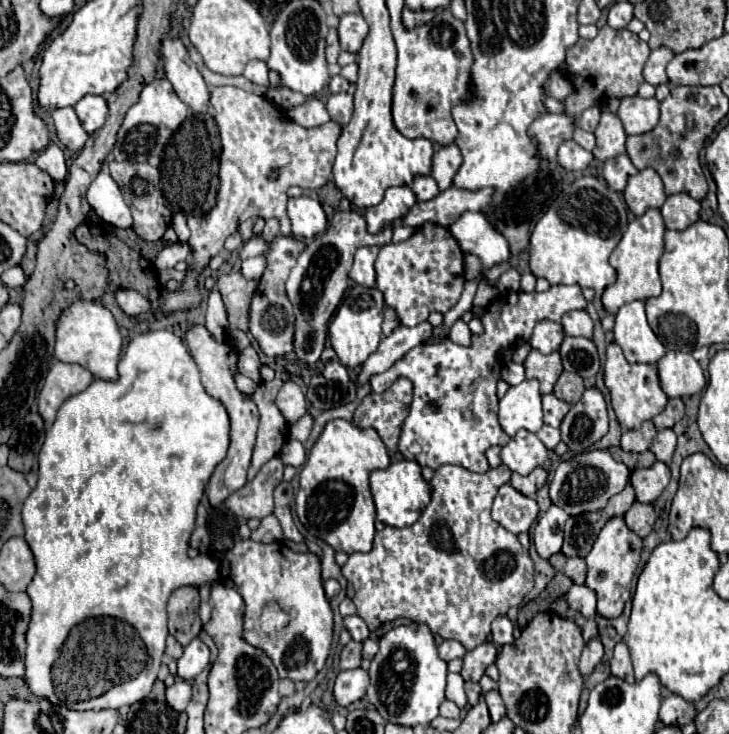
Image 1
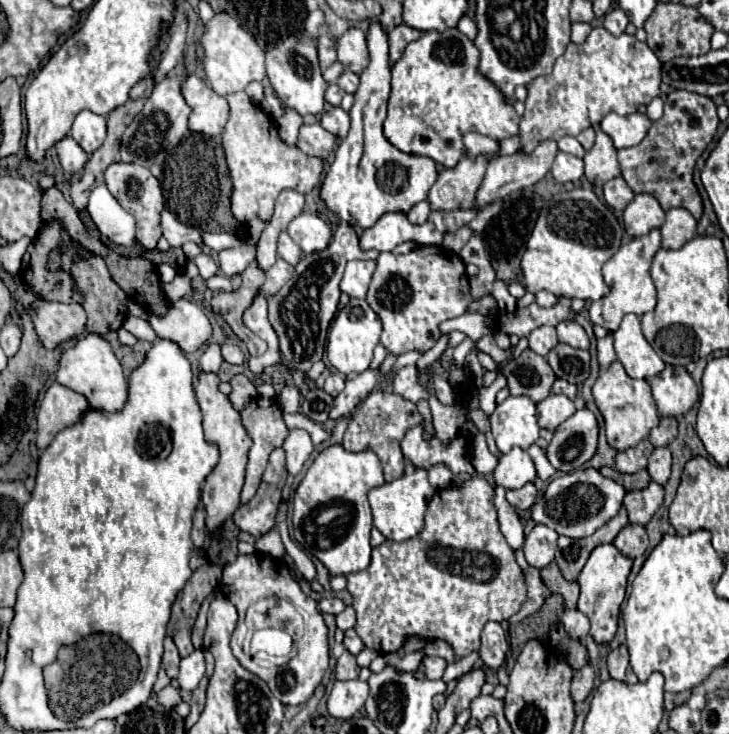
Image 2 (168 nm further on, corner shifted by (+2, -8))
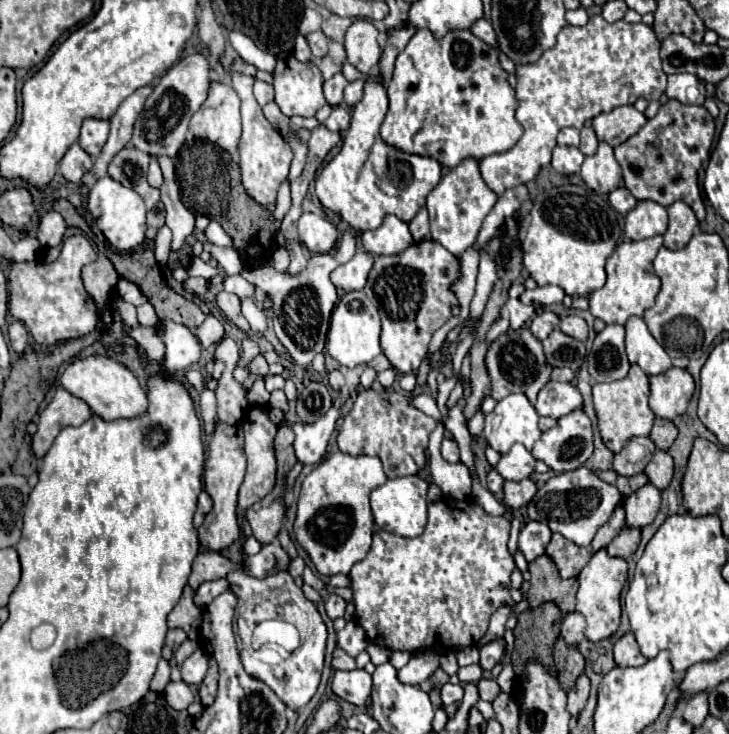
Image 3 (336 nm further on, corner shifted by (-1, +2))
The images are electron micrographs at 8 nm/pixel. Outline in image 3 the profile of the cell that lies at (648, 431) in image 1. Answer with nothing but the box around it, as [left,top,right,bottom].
[614,437,656,477]

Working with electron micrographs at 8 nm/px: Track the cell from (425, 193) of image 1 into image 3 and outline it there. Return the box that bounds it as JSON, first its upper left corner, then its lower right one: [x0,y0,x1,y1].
[408,207,430,241]

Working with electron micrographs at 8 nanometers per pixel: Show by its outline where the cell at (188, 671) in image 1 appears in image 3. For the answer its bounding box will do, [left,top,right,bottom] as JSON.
[180,649,208,685]

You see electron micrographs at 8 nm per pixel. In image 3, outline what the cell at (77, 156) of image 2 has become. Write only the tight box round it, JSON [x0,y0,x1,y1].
[58,143,94,183]

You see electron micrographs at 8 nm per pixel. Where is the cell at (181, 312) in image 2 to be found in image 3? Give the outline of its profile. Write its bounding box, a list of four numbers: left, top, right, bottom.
[196,315,224,347]

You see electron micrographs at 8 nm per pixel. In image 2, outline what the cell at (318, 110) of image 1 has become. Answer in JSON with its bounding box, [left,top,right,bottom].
[297,123,337,159]

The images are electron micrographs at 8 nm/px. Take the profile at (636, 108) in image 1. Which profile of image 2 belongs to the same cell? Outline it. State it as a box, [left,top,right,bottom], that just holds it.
[601,113,651,149]

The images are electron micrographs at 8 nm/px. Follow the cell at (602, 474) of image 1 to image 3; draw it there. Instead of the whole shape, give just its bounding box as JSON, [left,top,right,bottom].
[528,467,620,545]

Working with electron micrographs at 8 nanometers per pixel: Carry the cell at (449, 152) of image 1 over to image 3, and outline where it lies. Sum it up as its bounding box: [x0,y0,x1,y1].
[426,159,498,257]

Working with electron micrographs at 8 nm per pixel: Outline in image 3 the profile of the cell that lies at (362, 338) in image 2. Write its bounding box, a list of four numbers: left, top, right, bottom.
[326,291,382,367]

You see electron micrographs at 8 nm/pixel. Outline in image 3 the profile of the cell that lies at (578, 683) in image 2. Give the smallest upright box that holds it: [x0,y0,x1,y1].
[568,675,590,717]

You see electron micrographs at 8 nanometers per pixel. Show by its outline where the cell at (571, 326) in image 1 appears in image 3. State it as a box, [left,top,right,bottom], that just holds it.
[560,313,588,341]

